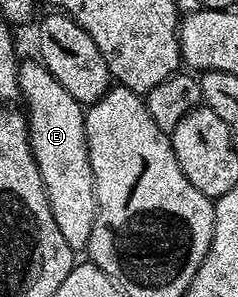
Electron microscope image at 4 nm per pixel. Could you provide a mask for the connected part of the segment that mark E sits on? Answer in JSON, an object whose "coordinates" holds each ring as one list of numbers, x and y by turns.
{"coordinates":[[33,62,18,64,18,89,21,102,26,102,24,114,28,120,30,148,44,181,46,200,52,209,56,229,60,229,64,241,68,241,75,253,82,253,89,248,92,225,98,212,94,174,86,148,86,111,41,62]]}

